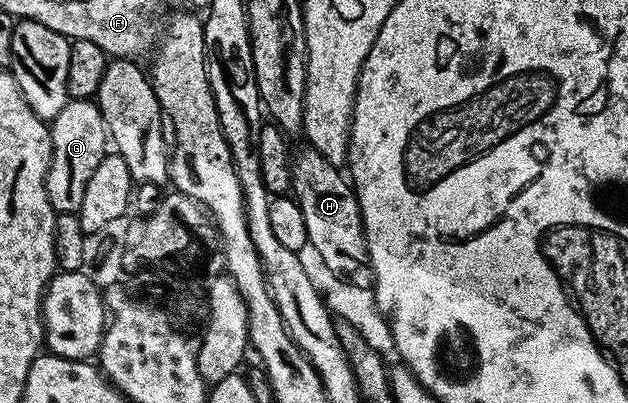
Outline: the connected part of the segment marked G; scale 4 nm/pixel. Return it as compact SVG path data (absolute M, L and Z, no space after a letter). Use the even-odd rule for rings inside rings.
M69 99L68 103L58 113L58 117L50 120L50 130L52 133L52 156L48 166L48 176L46 177L46 193L53 211L79 212L82 205L82 196L86 194L86 185L90 185L90 177L94 177L94 169L104 159L110 147L110 136L108 126L104 124L104 118L100 112L100 104L92 99Z

